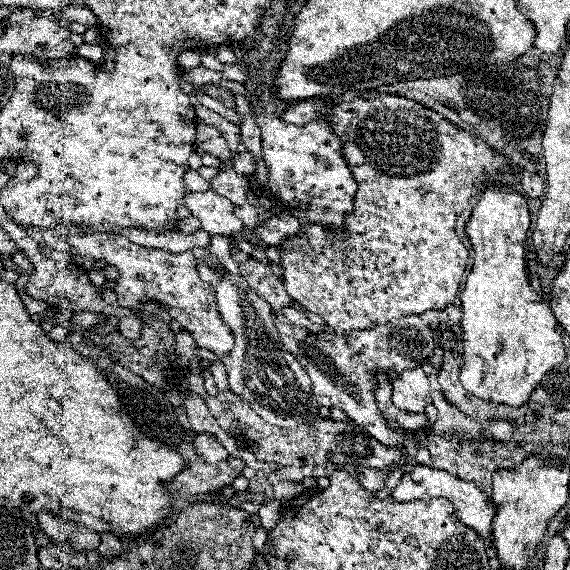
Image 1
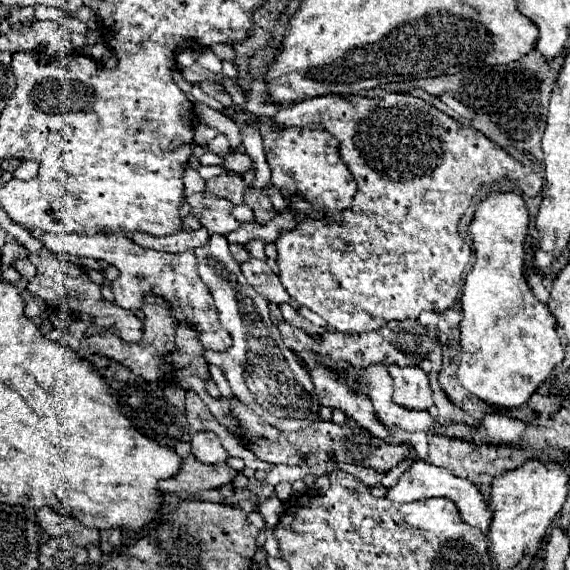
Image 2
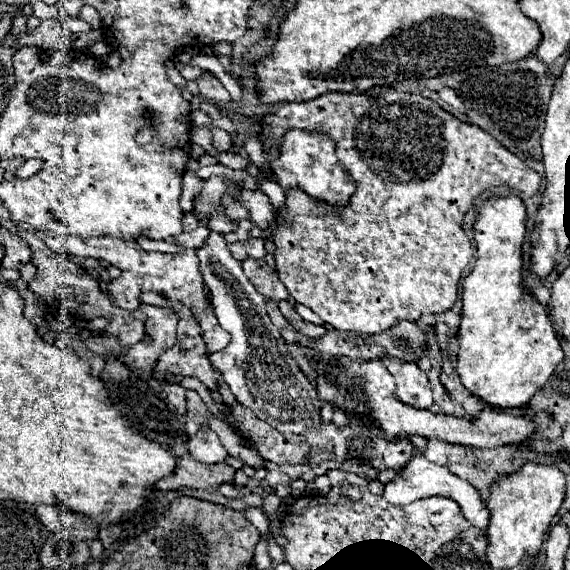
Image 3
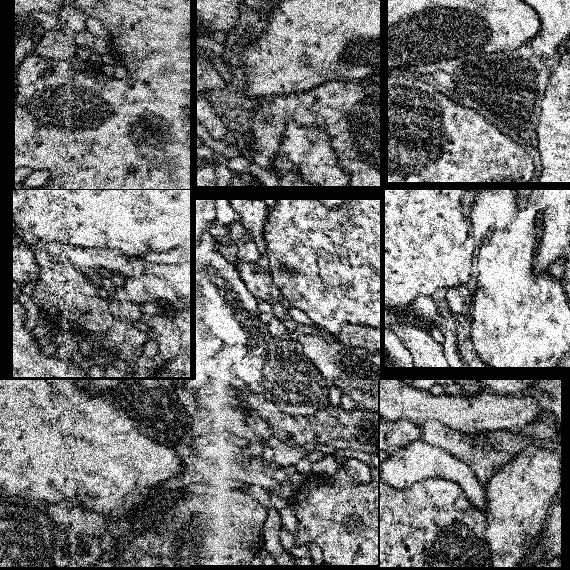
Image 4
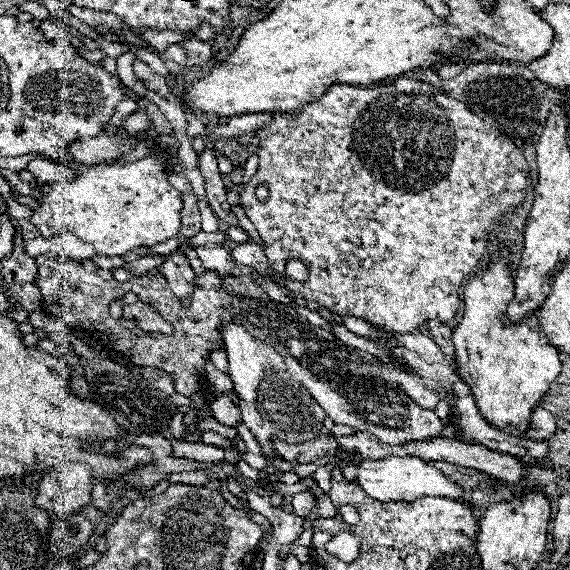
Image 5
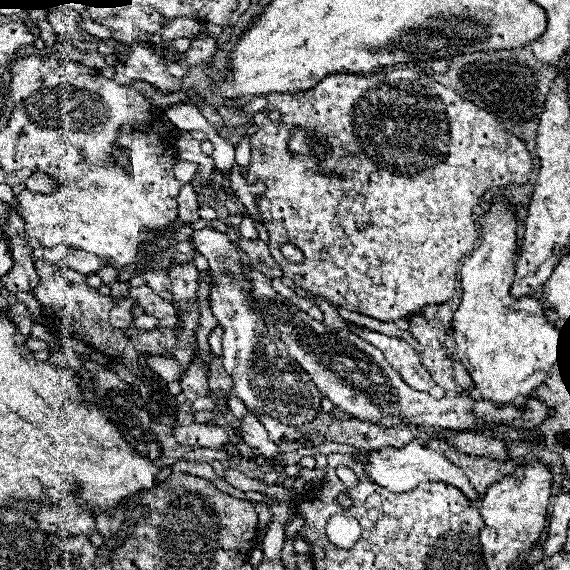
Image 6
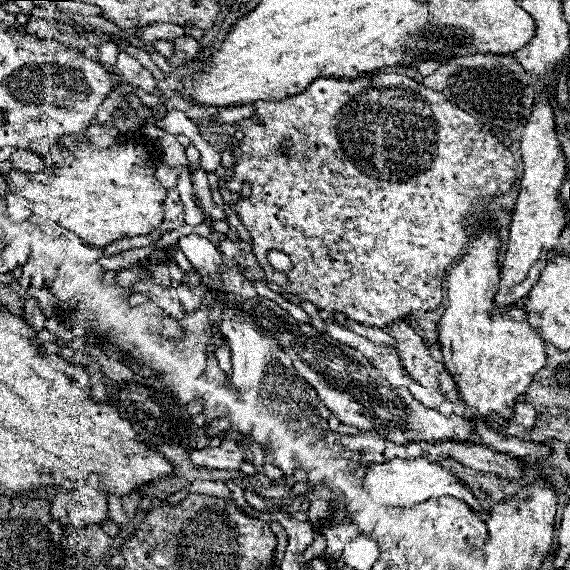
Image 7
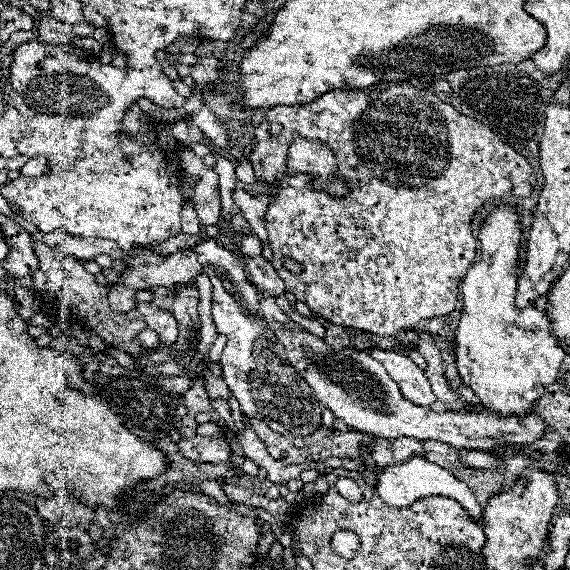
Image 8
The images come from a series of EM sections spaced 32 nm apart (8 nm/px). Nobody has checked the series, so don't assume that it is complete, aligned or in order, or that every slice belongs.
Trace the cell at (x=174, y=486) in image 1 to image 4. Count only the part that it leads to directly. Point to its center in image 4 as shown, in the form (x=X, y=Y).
(x=194, y=469)

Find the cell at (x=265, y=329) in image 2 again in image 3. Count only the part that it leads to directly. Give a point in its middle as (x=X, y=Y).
(x=256, y=367)

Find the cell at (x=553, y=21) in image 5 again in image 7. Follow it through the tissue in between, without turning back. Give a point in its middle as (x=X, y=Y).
(x=546, y=57)

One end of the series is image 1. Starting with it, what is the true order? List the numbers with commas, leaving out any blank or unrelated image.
1, 2, 3, 4, 8, 6, 7, 5

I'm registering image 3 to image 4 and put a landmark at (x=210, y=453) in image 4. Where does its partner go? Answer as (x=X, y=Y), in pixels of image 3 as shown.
(x=198, y=454)

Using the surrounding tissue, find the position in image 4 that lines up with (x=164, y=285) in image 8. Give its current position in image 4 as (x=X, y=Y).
(x=167, y=296)

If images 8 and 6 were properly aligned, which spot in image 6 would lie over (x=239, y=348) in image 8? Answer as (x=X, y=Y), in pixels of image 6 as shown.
(x=237, y=334)

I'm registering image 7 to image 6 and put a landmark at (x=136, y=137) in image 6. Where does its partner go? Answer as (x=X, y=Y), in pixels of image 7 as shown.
(x=122, y=143)

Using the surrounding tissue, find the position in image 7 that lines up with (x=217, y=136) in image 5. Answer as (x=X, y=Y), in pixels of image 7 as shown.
(x=201, y=128)

